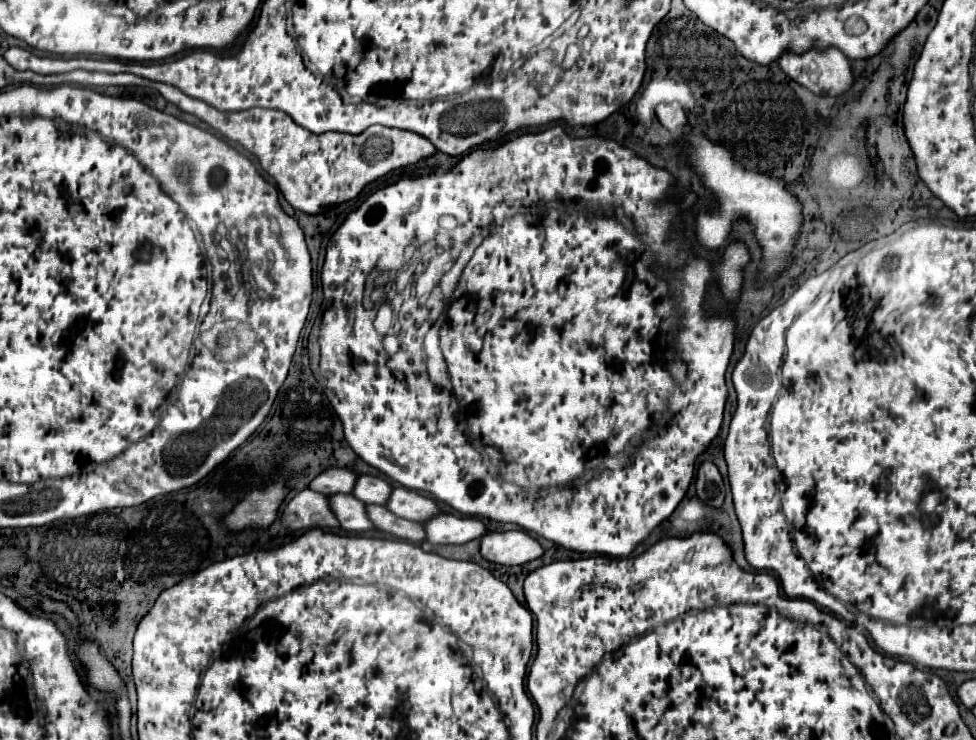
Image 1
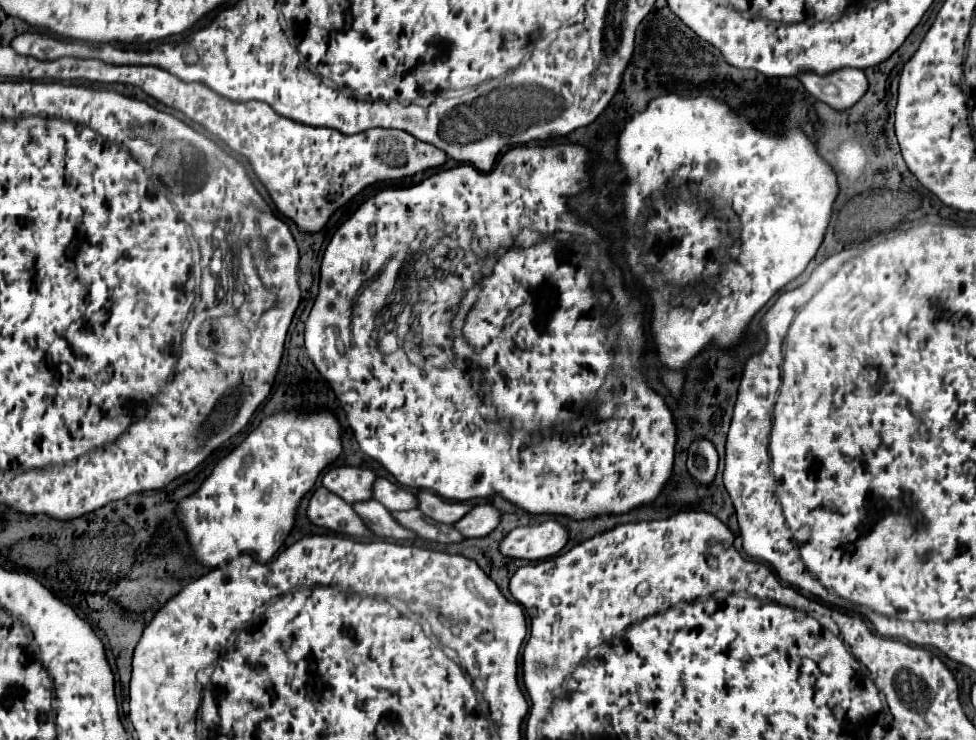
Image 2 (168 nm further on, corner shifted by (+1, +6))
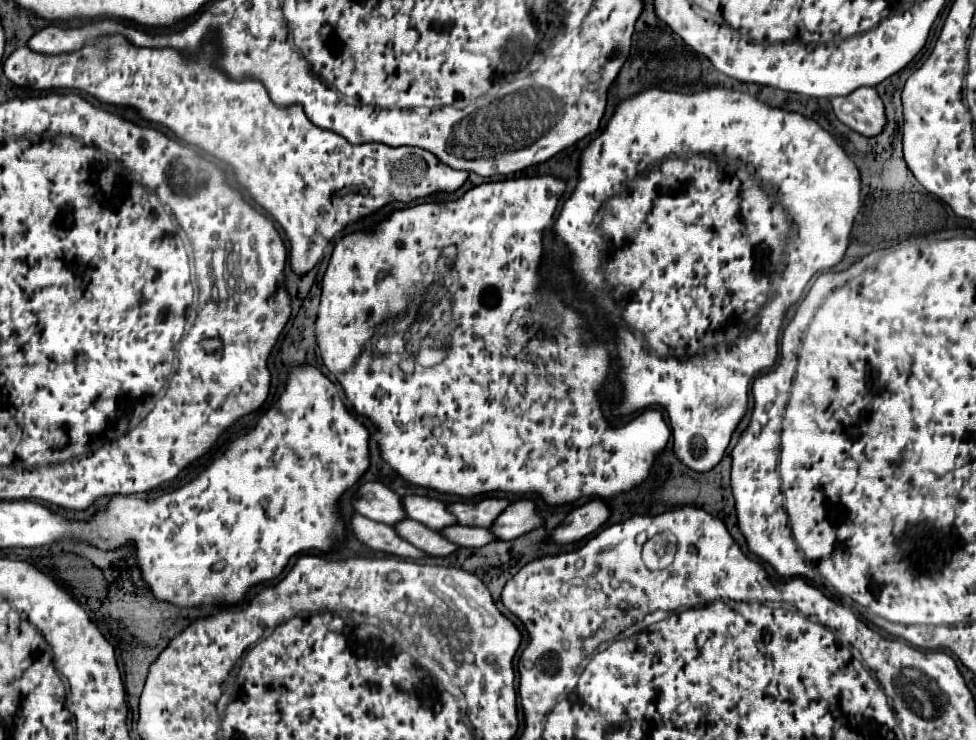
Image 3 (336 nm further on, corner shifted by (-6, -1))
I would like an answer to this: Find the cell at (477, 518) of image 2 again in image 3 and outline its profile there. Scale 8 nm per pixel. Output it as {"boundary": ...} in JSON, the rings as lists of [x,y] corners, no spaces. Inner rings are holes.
{"boundary":[[[518,499],[518,501],[510,503],[510,507],[498,515],[498,519],[492,523],[490,531],[502,541],[510,541],[510,539],[516,539],[516,537],[532,531],[538,525],[542,525],[542,519],[536,515],[534,501]]]}

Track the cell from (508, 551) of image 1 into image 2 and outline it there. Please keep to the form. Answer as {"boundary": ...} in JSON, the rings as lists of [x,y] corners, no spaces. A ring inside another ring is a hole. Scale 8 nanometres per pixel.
{"boundary":[[[547,520],[535,526],[515,528],[501,542],[501,554],[509,558],[541,560],[555,556],[567,544],[569,532],[557,520]]]}

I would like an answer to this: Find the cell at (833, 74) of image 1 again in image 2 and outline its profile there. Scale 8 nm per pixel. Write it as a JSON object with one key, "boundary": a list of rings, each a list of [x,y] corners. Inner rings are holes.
{"boundary":[[[843,68],[827,76],[801,74],[799,80],[809,94],[813,94],[817,100],[829,104],[835,110],[849,110],[863,98],[869,88],[863,70],[857,68]]]}

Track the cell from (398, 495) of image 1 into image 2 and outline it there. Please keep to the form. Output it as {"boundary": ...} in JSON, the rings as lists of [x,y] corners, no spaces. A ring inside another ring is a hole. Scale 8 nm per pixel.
{"boundary":[[[427,490],[419,492],[417,498],[419,498],[419,510],[425,516],[429,516],[433,520],[439,520],[439,522],[445,522],[445,524],[459,522],[473,508],[473,504],[441,500],[441,496],[437,496],[433,492],[427,492]]]}

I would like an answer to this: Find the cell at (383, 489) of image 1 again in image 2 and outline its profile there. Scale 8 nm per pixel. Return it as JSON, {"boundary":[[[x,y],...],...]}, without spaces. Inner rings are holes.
{"boundary":[[[377,478],[377,482],[375,482],[375,500],[381,502],[391,512],[417,508],[417,494],[389,482],[387,478]]]}

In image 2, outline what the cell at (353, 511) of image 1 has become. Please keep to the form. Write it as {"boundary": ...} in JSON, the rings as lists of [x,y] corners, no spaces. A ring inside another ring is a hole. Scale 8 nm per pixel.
{"boundary":[[[377,500],[371,502],[359,502],[359,506],[353,506],[357,514],[361,514],[363,522],[377,534],[383,538],[393,538],[393,540],[415,540],[417,534],[405,526],[401,526],[393,514],[379,504]]]}

